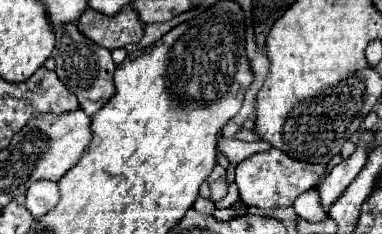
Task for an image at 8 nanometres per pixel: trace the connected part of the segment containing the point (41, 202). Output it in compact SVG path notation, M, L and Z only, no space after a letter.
M37 180L27 190L25 208L33 214L33 218L41 218L41 214L47 214L57 202L59 202L57 184L49 180Z

